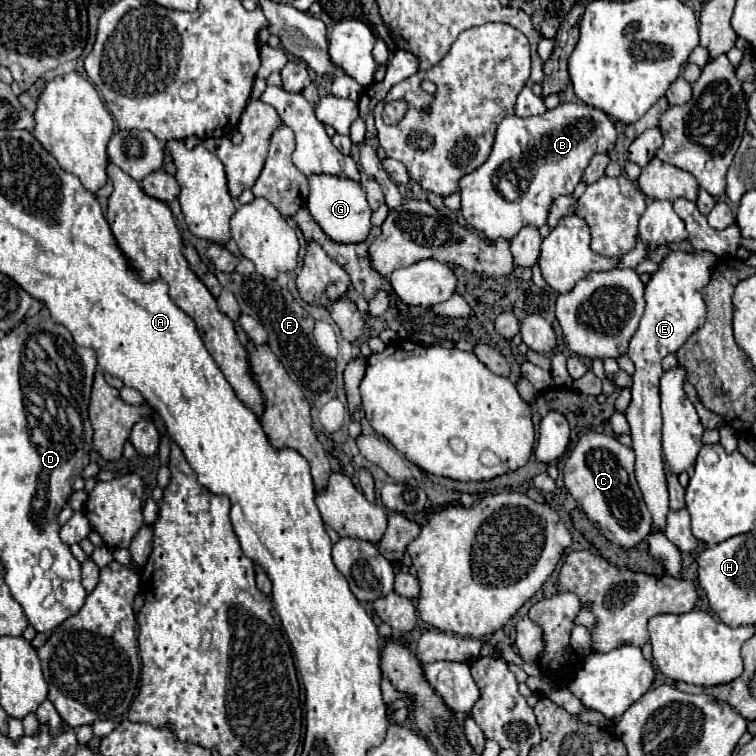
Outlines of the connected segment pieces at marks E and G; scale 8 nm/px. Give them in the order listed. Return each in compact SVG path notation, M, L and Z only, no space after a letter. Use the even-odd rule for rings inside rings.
M671 251L659 271L651 275L651 281L645 287L645 313L641 317L641 325L629 343L627 355L635 363L633 373L633 399L627 407L627 421L631 425L631 439L633 451L637 455L635 461L635 475L639 489L643 491L643 499L653 515L653 527L657 531L665 529L667 513L669 513L669 495L667 481L665 481L665 463L661 453L661 411L659 411L659 379L663 375L661 359L669 353L675 353L691 333L695 333L705 323L705 301L701 297L703 287L711 279L711 271L715 265L715 255L707 251L683 253Z
M311 175L309 185L311 193L307 199L307 209L329 239L335 243L361 243L367 239L371 231L371 209L359 183L333 175Z

